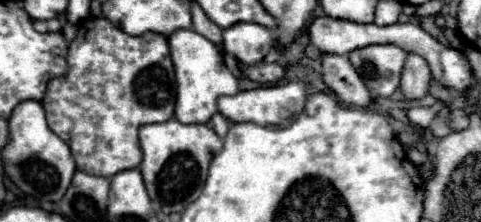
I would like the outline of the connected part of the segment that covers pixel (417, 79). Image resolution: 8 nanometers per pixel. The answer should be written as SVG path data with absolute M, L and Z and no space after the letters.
M408 54L406 64L404 64L404 72L402 72L402 84L400 84L404 98L406 100L424 98L428 94L430 80L432 80L432 74L430 74L426 60L418 54Z

